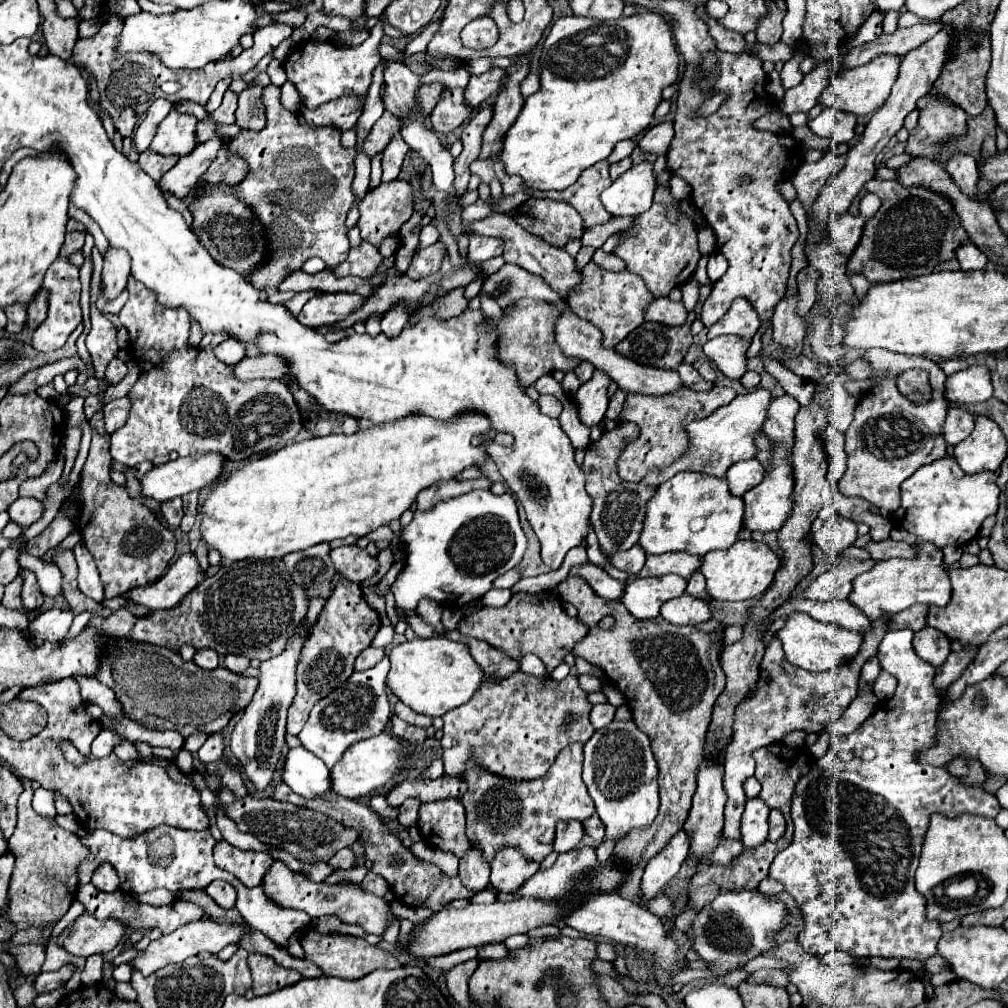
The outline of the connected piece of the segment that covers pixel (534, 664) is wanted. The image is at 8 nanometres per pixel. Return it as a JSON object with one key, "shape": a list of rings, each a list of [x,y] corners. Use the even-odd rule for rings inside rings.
{"shape":[[[527,654],[519,660],[520,669],[537,677],[548,676],[544,663],[534,654]]]}

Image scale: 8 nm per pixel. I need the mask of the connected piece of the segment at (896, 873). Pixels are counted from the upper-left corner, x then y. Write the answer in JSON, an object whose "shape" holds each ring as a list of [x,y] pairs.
{"shape":[[[893,630],[889,632],[881,644],[879,644],[879,662],[881,662],[881,668],[887,670],[889,674],[893,674],[897,680],[899,680],[899,686],[895,690],[895,696],[883,704],[869,720],[865,720],[861,724],[861,728],[857,728],[853,734],[847,734],[847,736],[833,736],[831,738],[831,746],[829,746],[829,752],[819,758],[819,762],[813,766],[811,774],[803,776],[797,786],[795,786],[795,794],[793,794],[793,806],[791,806],[791,816],[793,816],[793,822],[795,822],[795,836],[793,836],[793,842],[775,856],[773,864],[771,864],[771,870],[769,870],[769,878],[771,880],[777,880],[785,886],[785,892],[789,892],[799,910],[801,910],[801,916],[803,916],[803,930],[799,932],[797,936],[797,942],[801,944],[801,948],[805,948],[809,954],[815,954],[815,956],[823,956],[831,950],[843,950],[851,956],[859,956],[859,958],[873,958],[873,956],[883,956],[883,958],[917,958],[917,960],[925,960],[929,956],[933,956],[937,952],[937,942],[941,938],[941,924],[939,920],[927,920],[925,916],[925,898],[921,894],[917,894],[915,890],[915,868],[919,864],[919,852],[921,852],[921,844],[923,844],[923,836],[927,832],[927,826],[929,826],[929,814],[933,812],[941,812],[941,814],[947,814],[947,816],[957,816],[961,812],[969,812],[969,814],[981,814],[981,816],[989,816],[989,818],[995,818],[1001,810],[999,802],[995,796],[989,796],[985,790],[979,786],[979,784],[965,784],[963,780],[959,780],[957,776],[951,776],[947,772],[945,766],[925,766],[917,760],[917,754],[921,750],[927,750],[929,746],[935,746],[937,744],[937,709],[940,702],[940,695],[937,690],[933,690],[933,674],[935,674],[935,668],[921,660],[911,642],[913,642],[913,630]]]}

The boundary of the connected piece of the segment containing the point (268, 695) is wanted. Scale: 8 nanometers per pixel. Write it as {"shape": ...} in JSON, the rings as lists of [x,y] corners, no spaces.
{"shape":[[[303,622],[297,624],[295,634],[289,638],[287,648],[277,658],[271,658],[267,662],[261,662],[261,676],[259,676],[259,688],[251,700],[251,704],[245,708],[243,718],[237,722],[233,734],[231,734],[231,752],[243,766],[247,778],[255,784],[259,792],[267,792],[275,782],[277,764],[281,760],[281,748],[285,742],[285,718],[287,708],[293,702],[295,696],[295,666],[299,658],[301,644],[307,636],[307,630],[303,628]]]}

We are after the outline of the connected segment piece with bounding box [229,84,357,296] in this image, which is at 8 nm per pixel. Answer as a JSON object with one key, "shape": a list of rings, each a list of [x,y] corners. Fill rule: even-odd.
{"shape":[[[265,86],[263,102],[267,108],[267,130],[261,130],[261,138],[259,132],[239,132],[229,142],[229,154],[241,156],[249,166],[247,176],[239,184],[233,184],[231,190],[257,216],[269,244],[269,260],[249,274],[249,282],[257,290],[265,290],[267,296],[273,296],[279,284],[291,272],[301,270],[309,258],[319,256],[327,268],[347,258],[345,218],[357,202],[351,188],[355,178],[355,150],[341,144],[341,132],[337,128],[313,128],[301,120],[299,112],[285,110],[279,102],[277,86]]]}

